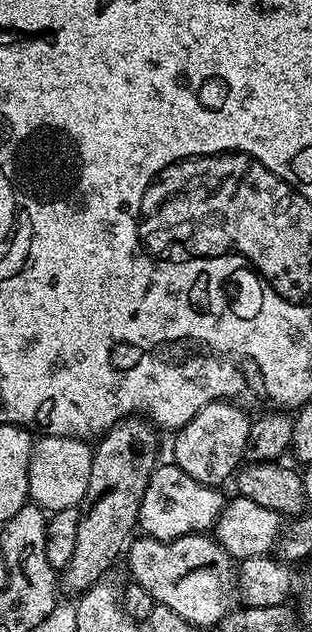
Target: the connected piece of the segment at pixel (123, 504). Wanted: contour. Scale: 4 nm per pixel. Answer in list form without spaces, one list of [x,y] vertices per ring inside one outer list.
[[[131,418],[116,424],[98,441],[99,448],[97,444],[91,458],[87,492],[90,503],[86,505],[87,512],[85,508],[82,513],[73,554],[61,572],[61,588],[65,591],[82,594],[104,579],[108,575],[107,567],[118,556],[120,559],[132,535],[130,532],[136,531],[141,498],[145,498],[145,486],[149,486],[149,478],[157,467],[154,431],[156,429],[150,423]]]

